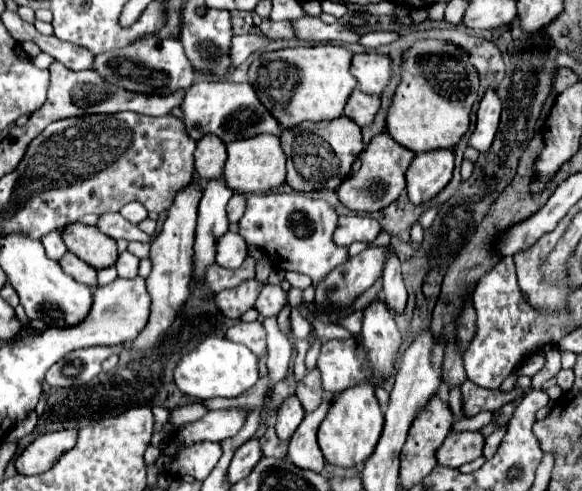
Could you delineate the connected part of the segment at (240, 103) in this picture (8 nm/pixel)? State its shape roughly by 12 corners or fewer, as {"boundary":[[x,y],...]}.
{"boundary":[[198,81],[182,101],[188,135],[224,143],[280,135],[250,83]]}

